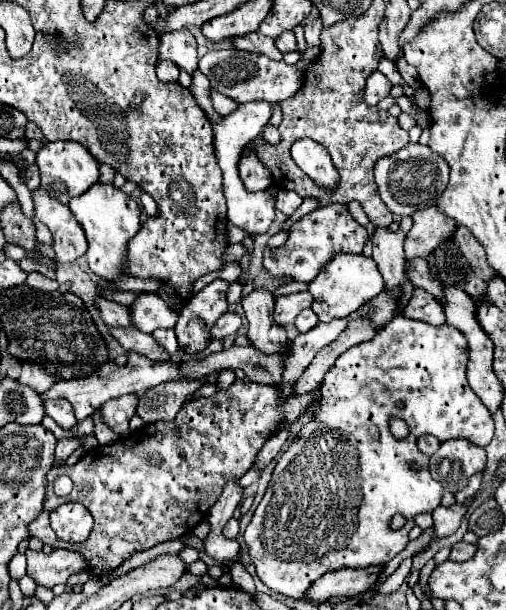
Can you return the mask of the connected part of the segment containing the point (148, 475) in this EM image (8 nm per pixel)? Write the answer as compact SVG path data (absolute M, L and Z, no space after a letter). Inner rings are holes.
M246 377L236 379L226 391L184 403L174 421L156 421L126 439L104 447L98 445L76 465L68 467L66 473L52 469L48 473L44 511L54 511L62 503L78 501L92 513L94 527L88 541L66 543L56 537L50 527L50 517L44 517L42 511L42 515L30 523L30 535L54 549L82 553L86 569L92 569L92 579L100 579L118 569L134 553L186 535L186 529L192 531L206 519L222 487L230 479L240 479L252 467L256 453L270 433L280 427L284 417L288 417L288 423L294 421L318 399L318 395L308 393L278 403L276 397L278 393L272 385L260 385ZM58 475L68 475L74 483L74 491L66 497L58 497L52 491ZM82 483L92 485L88 495L80 493Z

